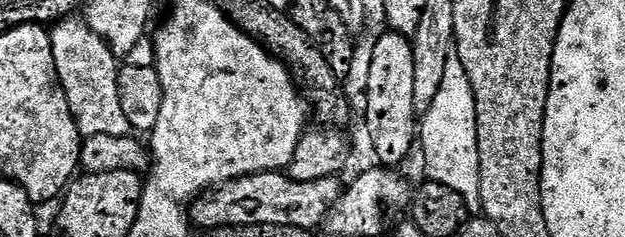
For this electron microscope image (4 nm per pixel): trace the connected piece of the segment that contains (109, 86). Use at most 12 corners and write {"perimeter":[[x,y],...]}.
{"perimeter":[[86,22],[50,34],[80,136],[129,135],[118,56]]}

